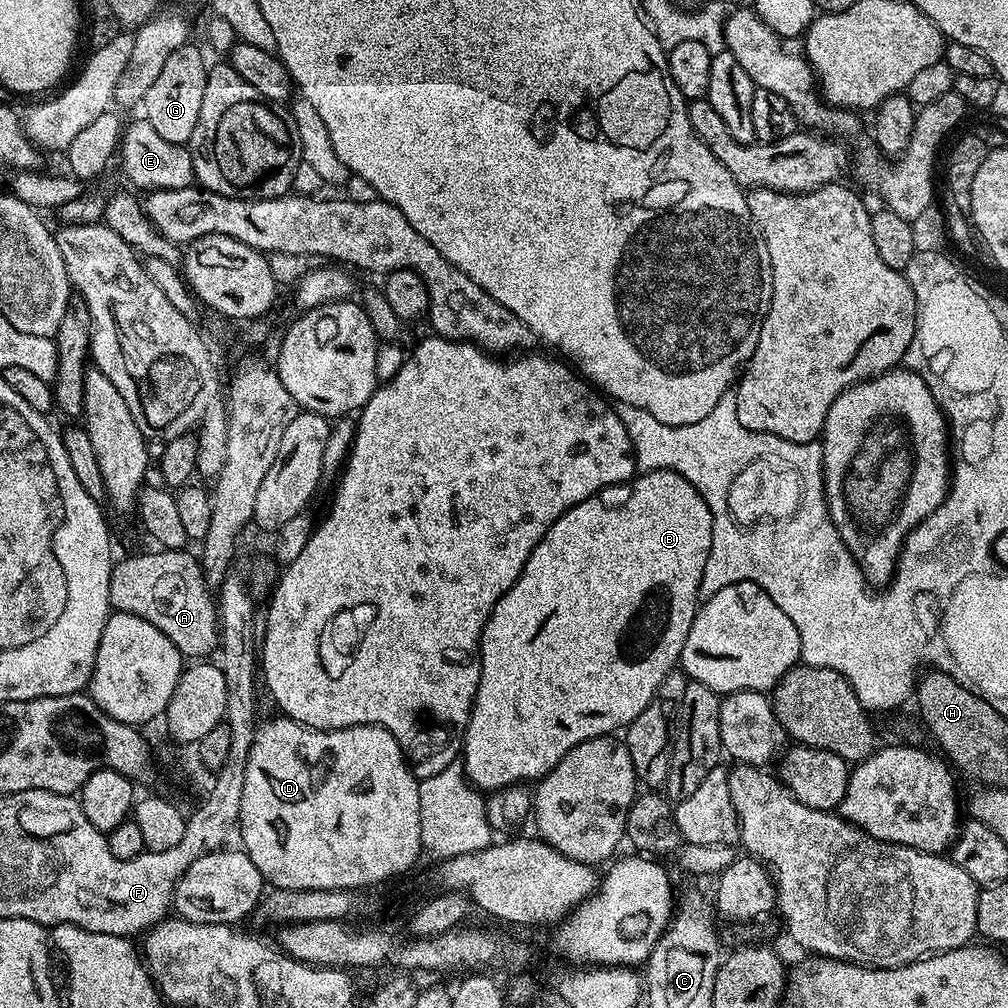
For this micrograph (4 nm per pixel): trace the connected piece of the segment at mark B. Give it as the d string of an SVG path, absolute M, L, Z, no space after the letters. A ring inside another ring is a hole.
M657 468L654 472L637 475L631 490L629 501L624 505L612 507L593 498L583 500L581 504L563 512L538 542L538 546L534 546L522 574L514 586L506 590L484 623L480 635L478 690L472 703L472 712L468 715L468 725L462 733L462 767L467 783L473 789L491 794L528 782L524 780L540 781L547 772L554 770L554 766L558 766L558 762L562 762L562 758L566 758L570 750L574 750L574 746L615 733L615 728L623 729L634 722L634 718L638 718L638 714L650 706L650 698L654 698L658 686L662 686L662 678L666 678L666 674L679 665L682 646L686 646L686 634L690 634L690 626L696 617L702 570L706 570L706 558L712 545L712 515L696 487L670 468Z

